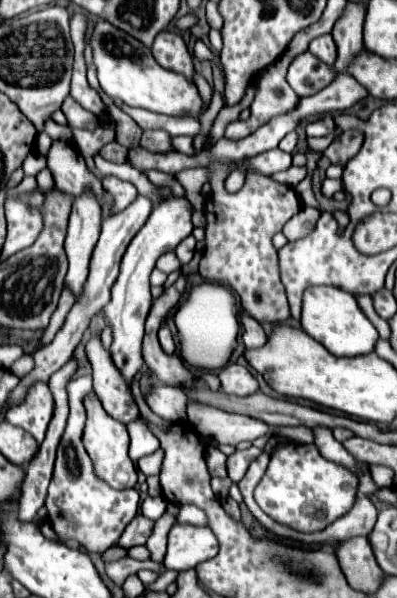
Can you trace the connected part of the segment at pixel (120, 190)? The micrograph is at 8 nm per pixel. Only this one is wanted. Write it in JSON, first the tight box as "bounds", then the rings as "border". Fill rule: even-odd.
{"bounds":[102,175,138,215],"border":[[[114,175],[104,177],[102,187],[106,187],[106,191],[110,191],[110,197],[114,197],[114,211],[110,211],[110,215],[124,211],[138,197],[138,191],[130,181],[122,181]]]}

